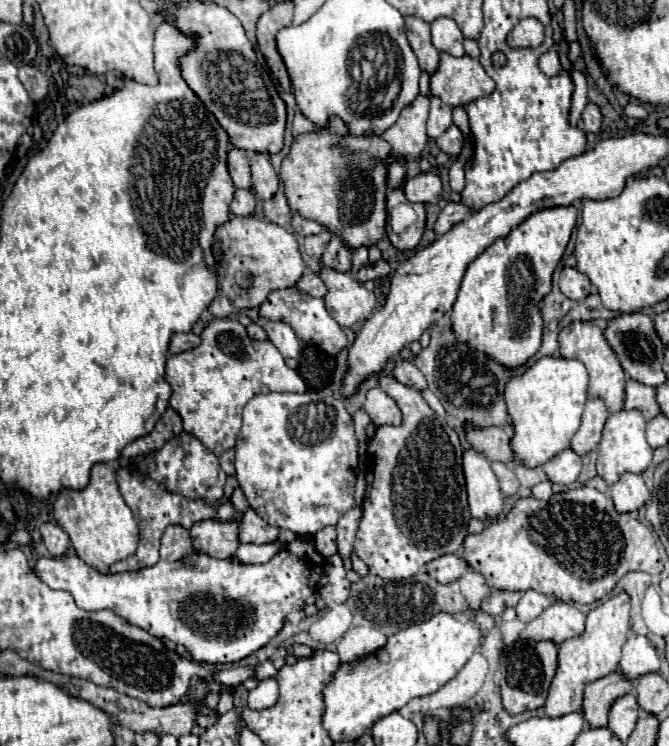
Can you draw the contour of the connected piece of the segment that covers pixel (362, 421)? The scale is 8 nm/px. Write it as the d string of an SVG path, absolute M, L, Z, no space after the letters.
M358 410L358 412L356 412L356 416L354 416L354 424L356 424L356 438L360 440L360 444L368 442L366 426L370 424L370 416L368 416L364 410Z

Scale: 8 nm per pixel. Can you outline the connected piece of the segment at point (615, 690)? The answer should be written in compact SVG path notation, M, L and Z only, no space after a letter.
M612 672L592 684L584 690L582 700L582 716L590 728L602 728L608 724L608 708L612 702L624 694L628 694L634 688L632 682L624 680L618 672Z

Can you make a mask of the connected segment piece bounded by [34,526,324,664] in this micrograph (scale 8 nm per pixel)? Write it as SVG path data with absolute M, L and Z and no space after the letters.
M178 526L166 528L158 564L138 572L104 576L78 560L72 550L62 560L40 558L34 566L36 576L46 586L70 592L78 608L88 612L112 610L128 624L156 638L182 644L196 662L206 664L234 664L272 640L280 632L286 614L304 608L322 570L324 556L316 552L310 536L298 536L266 564L242 566L234 564L232 558L216 560L192 552L188 530Z

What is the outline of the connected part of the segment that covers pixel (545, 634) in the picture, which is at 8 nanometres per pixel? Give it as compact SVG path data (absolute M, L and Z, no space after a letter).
M554 602L548 606L538 618L526 624L522 632L522 640L550 640L560 646L564 640L578 638L584 632L584 614L566 602Z

